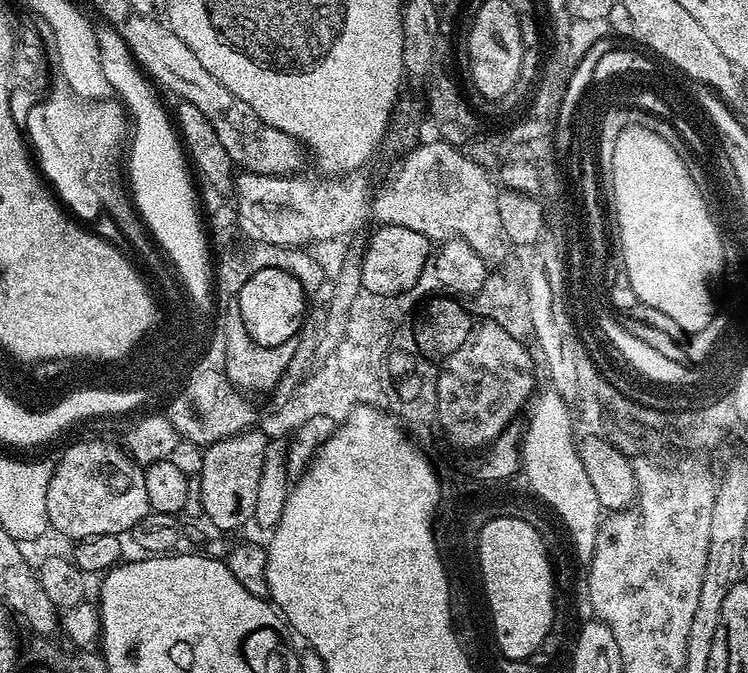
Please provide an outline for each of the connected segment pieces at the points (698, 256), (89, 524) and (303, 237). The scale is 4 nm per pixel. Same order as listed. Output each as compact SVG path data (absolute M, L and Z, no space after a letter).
M642 126L622 129L612 151L613 206L632 296L653 313L666 314L681 333L689 334L700 332L718 311L718 305L712 301L714 288L710 282L712 276L716 276L716 268L720 268L720 244L716 244L716 232L712 232L712 224L708 224L708 216L704 216L704 204L700 204L696 188L692 188L692 181L675 157L672 147L658 138L654 130Z
M84 440L70 445L60 461L55 461L46 490L46 514L49 525L69 536L69 541L94 534L131 533L149 512L144 468L123 447L115 448L104 440Z
M244 172L234 180L236 201L234 207L239 219L253 228L257 237L276 244L280 248L300 250L303 244L320 244L323 240L336 240L348 236L355 228L363 229L369 213L369 187L364 174L348 174L343 178L324 178L324 181L296 180L300 178L281 178L278 176L259 176Z

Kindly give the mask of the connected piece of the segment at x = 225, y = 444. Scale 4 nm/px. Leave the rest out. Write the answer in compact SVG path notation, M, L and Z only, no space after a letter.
M249 430L214 442L203 449L204 461L200 464L200 504L214 527L232 532L252 520L254 505L258 499L258 482L262 479L269 447L270 441L260 430Z

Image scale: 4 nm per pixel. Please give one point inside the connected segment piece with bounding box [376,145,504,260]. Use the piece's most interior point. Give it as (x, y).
(442, 196)

